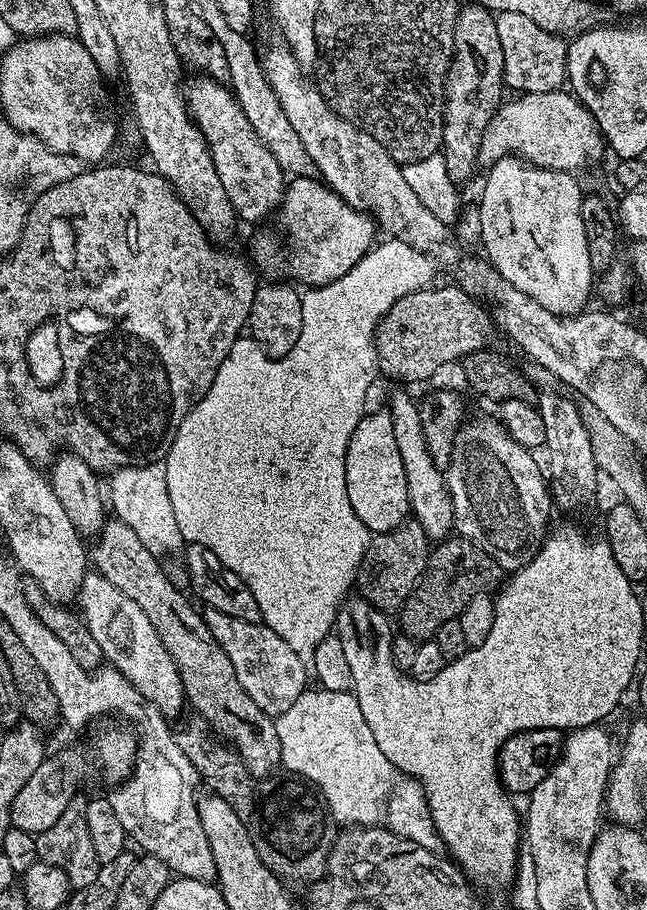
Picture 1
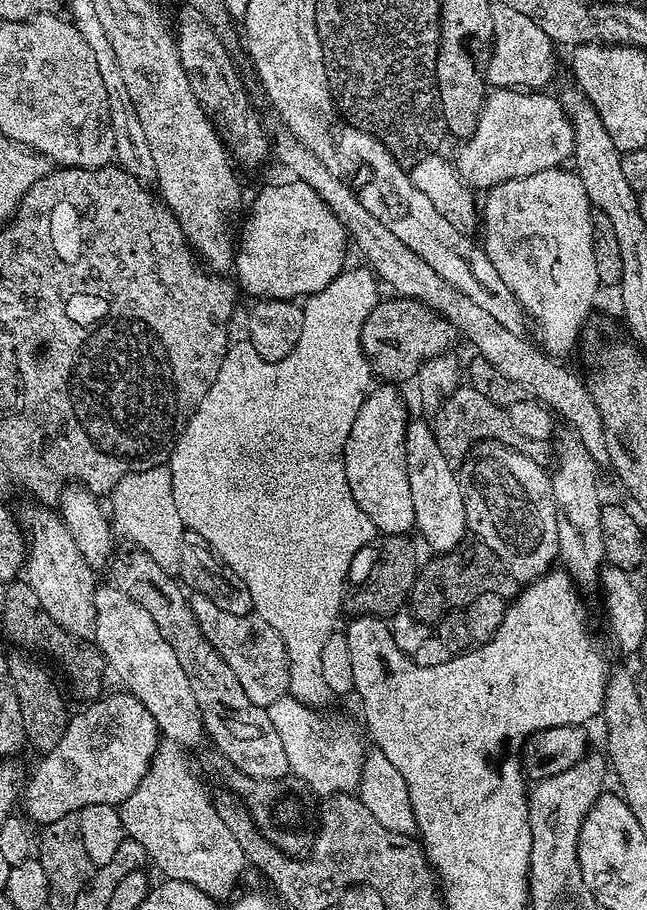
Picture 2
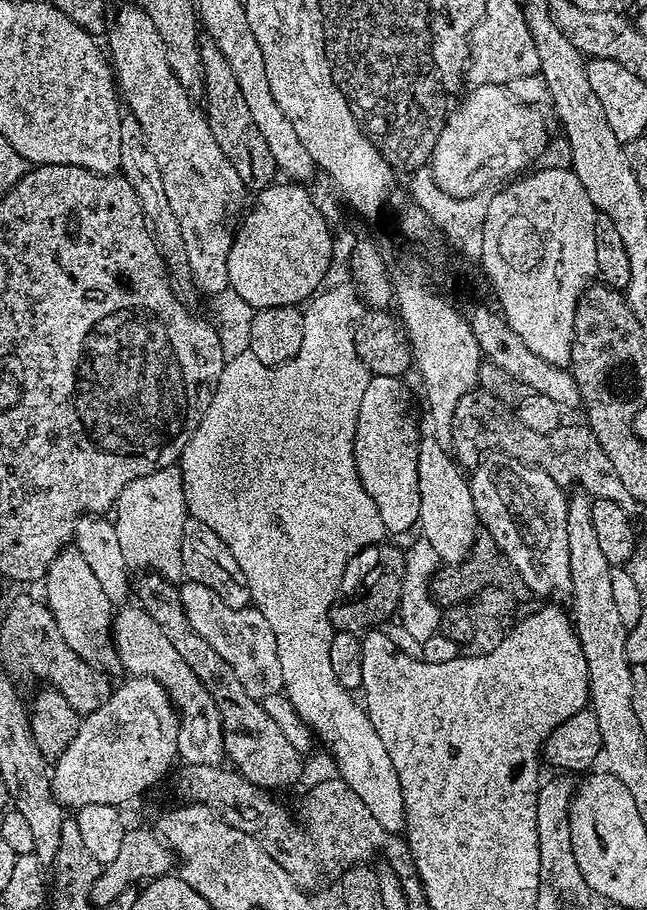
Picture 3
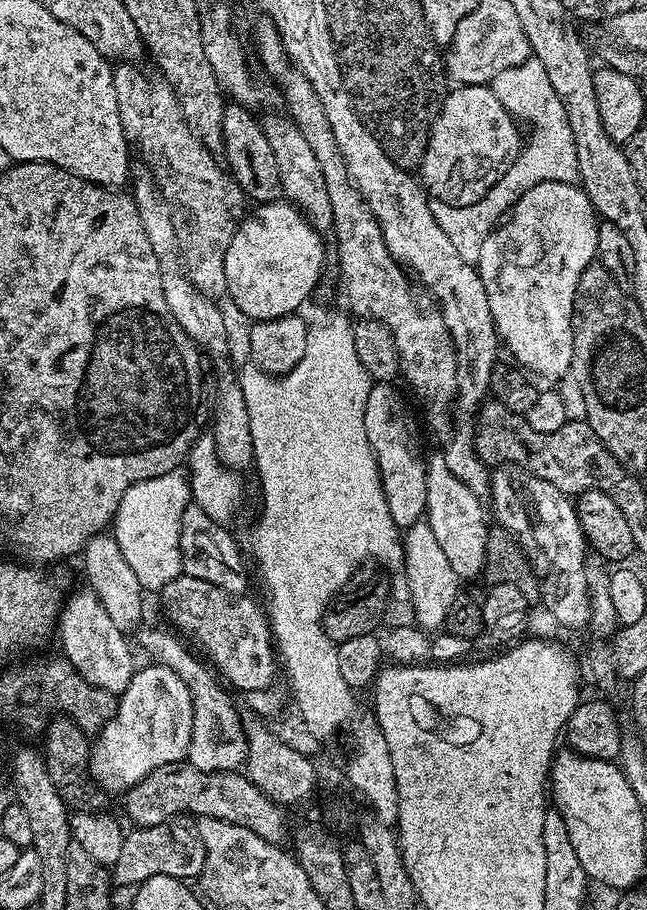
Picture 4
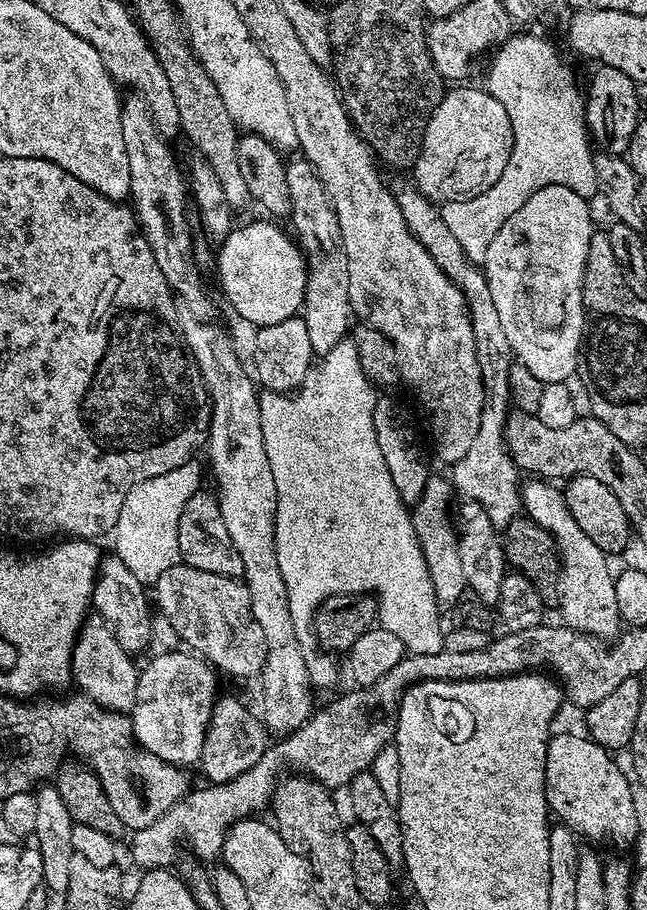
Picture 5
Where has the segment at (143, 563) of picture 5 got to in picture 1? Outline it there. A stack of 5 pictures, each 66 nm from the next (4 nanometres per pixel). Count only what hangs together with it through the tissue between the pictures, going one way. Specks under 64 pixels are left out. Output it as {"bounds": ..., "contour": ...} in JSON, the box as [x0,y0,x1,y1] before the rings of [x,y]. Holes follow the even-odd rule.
{"bounds":[110,463,182,554],"contour":[[[163,463],[132,464],[128,468],[119,468],[118,471],[111,473],[110,480],[112,480],[110,508],[111,511],[112,508],[116,511],[113,512],[115,519],[130,526],[130,530],[134,530],[134,534],[138,534],[138,538],[142,538],[144,545],[152,552],[163,554],[163,552],[172,552],[176,547],[177,549],[181,547],[182,534],[178,530],[178,522],[174,519],[174,509],[170,506],[170,494],[166,490],[166,470]]]}

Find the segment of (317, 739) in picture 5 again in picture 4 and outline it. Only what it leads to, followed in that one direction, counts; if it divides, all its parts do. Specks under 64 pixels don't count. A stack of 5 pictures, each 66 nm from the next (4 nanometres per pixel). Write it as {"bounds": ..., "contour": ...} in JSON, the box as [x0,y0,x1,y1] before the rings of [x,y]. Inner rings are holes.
{"bounds":[110,818,204,886],"contour":[[[177,818],[167,824],[153,828],[133,827],[122,842],[122,854],[118,862],[111,865],[110,875],[117,885],[132,884],[138,886],[146,878],[155,876],[172,876],[175,880],[187,881],[188,876],[200,876],[204,869],[203,855],[198,854],[188,845],[187,819]]]}

